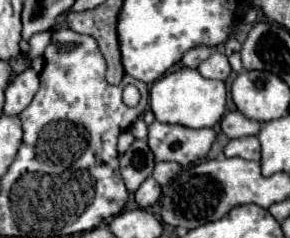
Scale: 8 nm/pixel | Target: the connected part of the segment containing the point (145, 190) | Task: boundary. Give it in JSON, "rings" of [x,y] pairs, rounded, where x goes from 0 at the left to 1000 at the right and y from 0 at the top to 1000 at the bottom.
{"rings":[[[514,744],[514,752],[500,752],[500,761],[486,769],[486,786],[466,803],[466,845],[472,845],[472,861],[479,861],[486,878],[500,878],[500,870],[528,861],[528,853],[548,836],[548,811],[555,811],[548,769],[541,769],[528,744]]]}

